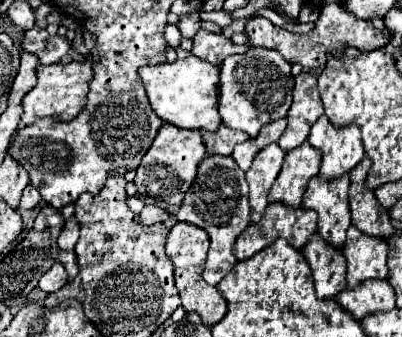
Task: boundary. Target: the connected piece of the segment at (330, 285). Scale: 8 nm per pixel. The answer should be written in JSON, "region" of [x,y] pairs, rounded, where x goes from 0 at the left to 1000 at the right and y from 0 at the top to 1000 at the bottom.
{"region":[[[776,697],[751,757],[776,798],[791,887],[831,887],[861,858],[861,763],[851,745],[821,733],[791,697]]]}

